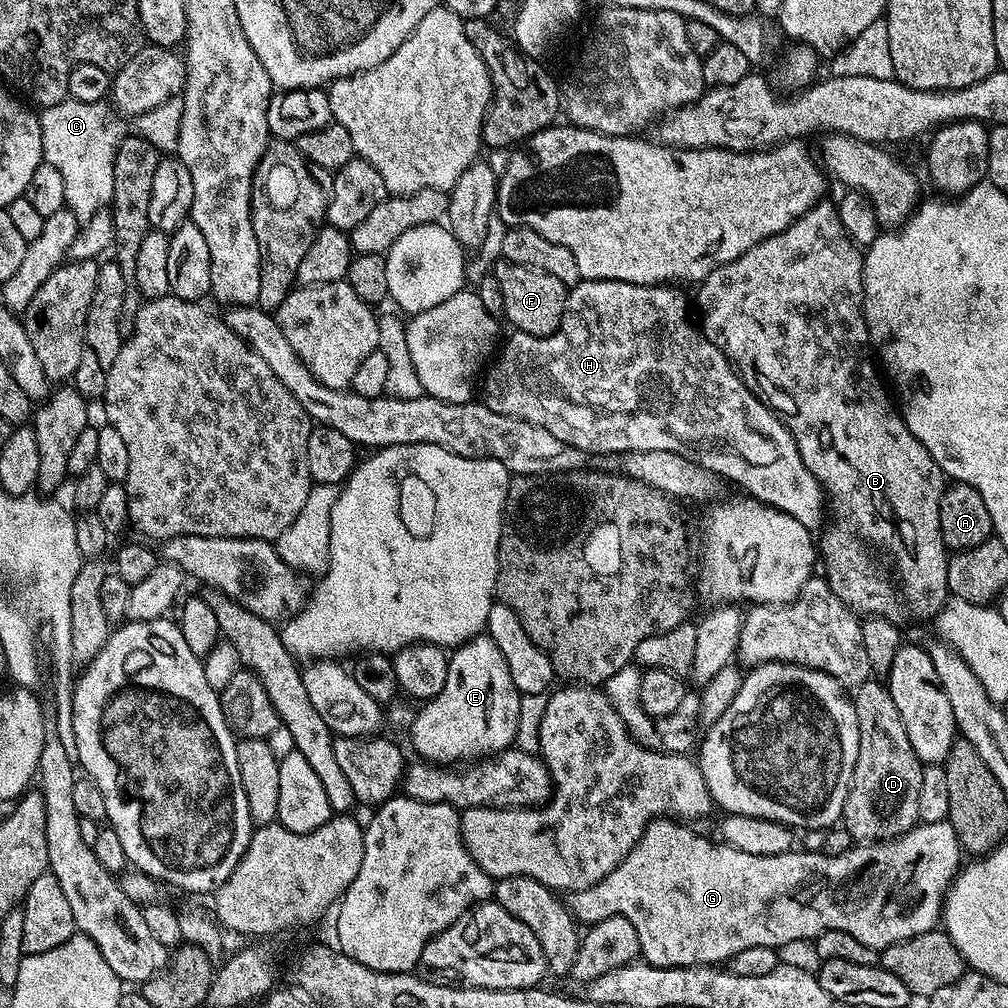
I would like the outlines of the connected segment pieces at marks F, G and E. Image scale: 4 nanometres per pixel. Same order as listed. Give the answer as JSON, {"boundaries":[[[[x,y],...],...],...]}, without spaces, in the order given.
{"boundaries":[[[[503,258],[497,259],[497,261],[494,274],[498,278],[498,286],[502,290],[503,319],[509,320],[515,331],[525,332],[531,336],[549,336],[558,331],[568,305],[569,285],[558,282],[558,278],[554,278],[554,274],[534,270],[530,266],[518,266]]],[[[672,818],[651,820],[634,850],[626,854],[626,858],[602,882],[590,886],[586,890],[567,893],[566,903],[572,916],[578,922],[595,922],[605,920],[611,916],[625,916],[627,920],[634,922],[634,930],[638,930],[638,942],[640,943],[640,956],[643,963],[652,964],[655,968],[694,968],[697,966],[720,966],[731,961],[734,954],[742,950],[750,950],[750,946],[770,946],[771,948],[783,949],[783,944],[792,944],[795,940],[815,941],[826,930],[846,930],[858,938],[858,942],[877,950],[889,948],[891,944],[897,944],[903,940],[914,938],[918,934],[926,934],[933,931],[941,923],[944,911],[944,898],[948,895],[948,888],[956,879],[957,872],[962,867],[962,849],[958,838],[954,834],[954,826],[949,824],[922,824],[919,823],[906,834],[902,834],[897,840],[885,840],[879,844],[857,843],[842,854],[828,856],[823,850],[807,851],[793,850],[786,854],[746,854],[746,850],[738,850],[734,846],[725,844],[719,839],[707,840],[695,832],[695,827],[684,822],[677,822]]],[[[486,634],[475,636],[472,640],[459,645],[448,657],[446,686],[442,694],[427,701],[419,713],[413,715],[410,725],[412,748],[421,761],[431,764],[456,766],[461,762],[482,760],[499,752],[511,749],[516,743],[516,731],[519,724],[520,691],[510,678],[510,666],[502,658],[502,650]]]]}

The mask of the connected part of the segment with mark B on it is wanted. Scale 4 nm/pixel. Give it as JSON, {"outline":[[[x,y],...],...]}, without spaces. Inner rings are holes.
{"outline":[[[825,198],[818,201],[813,208],[806,210],[806,214],[802,214],[793,224],[786,226],[786,230],[773,236],[767,236],[762,242],[750,246],[746,254],[718,266],[718,270],[714,270],[703,280],[699,285],[700,316],[704,319],[702,331],[707,340],[714,342],[728,355],[728,361],[740,373],[748,389],[755,396],[760,397],[787,426],[798,446],[798,454],[802,454],[802,462],[806,462],[810,474],[814,474],[814,478],[824,490],[827,503],[830,505],[831,520],[832,516],[833,520],[832,529],[829,532],[819,533],[821,536],[818,536],[818,552],[822,557],[822,564],[828,567],[826,579],[832,587],[833,594],[857,614],[884,616],[888,620],[904,622],[909,612],[916,620],[929,619],[928,621],[931,621],[939,616],[950,599],[946,578],[950,550],[944,545],[940,525],[940,495],[946,487],[946,477],[944,471],[938,466],[938,462],[930,458],[926,446],[922,446],[922,442],[918,442],[918,438],[910,434],[903,415],[898,411],[897,405],[896,408],[892,405],[892,400],[888,397],[883,382],[880,381],[881,373],[878,371],[878,364],[874,359],[873,349],[870,347],[868,327],[862,307],[864,303],[864,252],[846,234],[842,226],[840,209],[833,201],[831,204],[830,200]],[[856,535],[865,536],[866,539],[881,544],[888,551],[888,556],[892,559],[893,566],[896,567],[896,576],[900,579],[900,592],[886,577],[868,576],[868,556],[864,553],[863,546],[858,541],[852,540],[852,536]]]}

